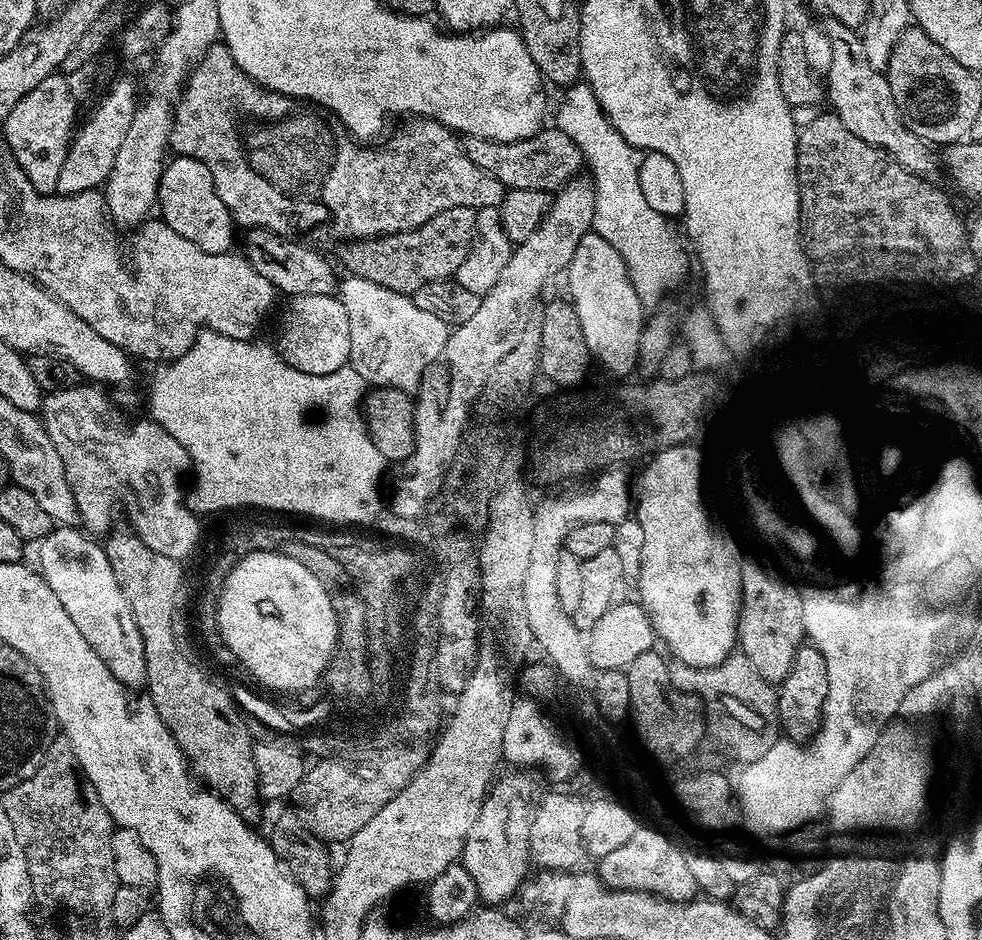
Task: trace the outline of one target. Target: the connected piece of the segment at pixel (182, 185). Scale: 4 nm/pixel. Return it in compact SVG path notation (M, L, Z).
M173 155L165 163L164 173L158 186L158 212L165 224L170 226L182 238L194 242L206 254L222 254L233 251L232 228L234 221L226 202L218 198L218 190L214 190L214 178L210 178L210 170L202 162L189 156Z

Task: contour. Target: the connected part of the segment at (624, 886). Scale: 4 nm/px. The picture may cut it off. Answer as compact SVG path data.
M652 826L640 827L634 834L634 838L627 840L618 850L599 857L597 864L600 865L594 868L595 875L600 877L605 887L614 892L652 892L655 896L663 896L665 900L691 901L697 895L698 889L683 857L685 849L679 848L670 837L663 836L660 832L663 831Z

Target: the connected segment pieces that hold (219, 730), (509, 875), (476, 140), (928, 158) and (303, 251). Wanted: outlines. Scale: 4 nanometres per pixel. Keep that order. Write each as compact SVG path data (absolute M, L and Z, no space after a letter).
M113 531L103 541L103 546L106 558L110 558L110 570L114 570L114 578L118 578L118 586L122 586L122 594L126 594L126 602L130 604L130 614L134 614L134 622L138 622L138 634L142 634L146 693L152 699L149 700L150 707L159 714L178 742L192 775L205 788L222 797L242 819L256 822L262 799L255 766L254 739L248 733L249 721L232 699L231 691L215 684L196 665L194 657L188 656L184 660L176 645L172 623L176 620L181 565L162 554L154 554L135 531L127 531Z
M523 771L513 772L516 772L513 776L501 775L489 787L478 810L478 818L474 818L474 826L470 826L470 834L466 834L464 843L463 866L474 880L480 900L488 906L504 906L511 896L513 899L519 893L530 876L528 838L534 815L532 795L536 788L530 777L520 773Z
M555 126L541 127L530 138L522 138L514 142L498 142L481 136L467 136L462 140L464 153L470 158L470 162L482 166L486 174L490 174L496 180L504 183L505 189L514 188L532 189L539 192L551 193L560 188L577 175L582 168L580 148L566 134L562 134Z
M832 18L829 21L826 31L832 43L834 58L826 73L826 100L827 103L832 103L831 111L842 118L846 130L883 148L904 168L917 174L932 174L928 172L935 170L936 160L938 164L937 153L935 156L923 135L906 123L900 108L894 102L887 75L867 61L866 50L860 41L861 33L857 29L847 28L841 20Z
M266 228L247 229L248 252L246 259L266 282L270 282L277 293L287 297L298 295L333 295L338 288L338 276L332 273L332 264L320 252L307 248L304 244L296 244L295 239L277 236Z

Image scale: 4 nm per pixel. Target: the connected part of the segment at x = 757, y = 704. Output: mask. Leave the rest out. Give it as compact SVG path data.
M733 651L731 656L727 656L722 663L715 664L713 668L695 668L686 662L672 658L668 660L668 669L670 670L670 682L674 682L678 690L700 697L704 703L704 723L707 735L713 736L717 746L725 748L734 759L740 760L741 765L762 758L762 754L766 754L766 750L770 750L770 746L774 746L774 742L781 739L782 729L776 701L777 689L770 682L766 682L766 678L762 678L758 670L754 670L750 658L746 658L743 652Z

